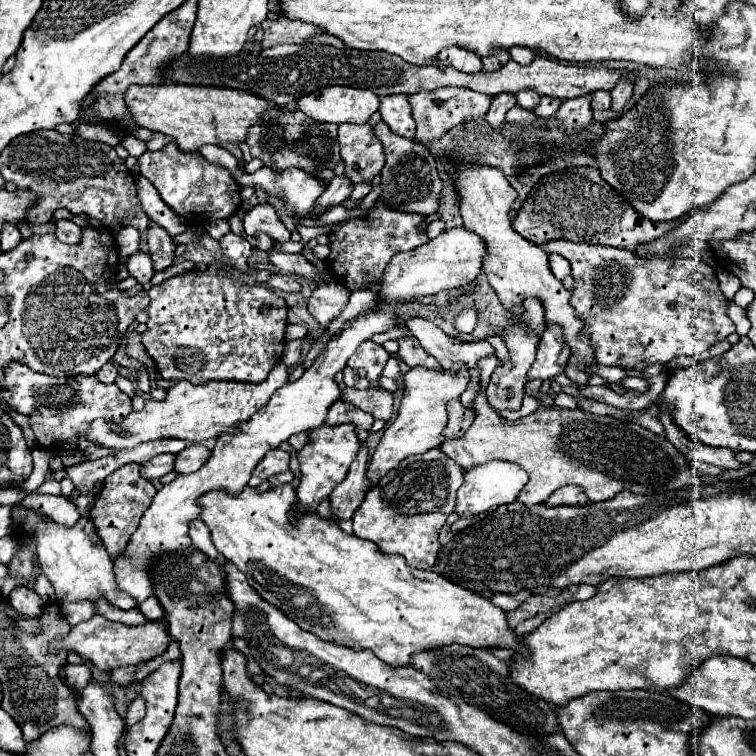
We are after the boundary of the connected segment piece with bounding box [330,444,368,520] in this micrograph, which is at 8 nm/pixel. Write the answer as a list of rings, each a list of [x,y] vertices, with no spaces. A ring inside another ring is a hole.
[[[362,444],[356,460],[352,462],[348,476],[344,482],[340,482],[334,492],[330,494],[330,504],[332,504],[332,514],[336,518],[348,520],[352,518],[354,510],[360,506],[360,502],[366,496],[368,490],[368,480],[366,480],[366,462],[368,462],[368,446]]]

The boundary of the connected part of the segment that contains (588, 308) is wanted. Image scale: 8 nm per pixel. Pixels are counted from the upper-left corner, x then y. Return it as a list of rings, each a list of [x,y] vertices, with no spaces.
[[[568,240],[546,242],[542,248],[546,254],[556,252],[572,264],[574,290],[570,302],[576,316],[584,320],[584,334],[590,338],[598,366],[644,370],[644,366],[668,364],[678,356],[698,356],[734,332],[732,320],[728,318],[728,300],[720,294],[716,272],[700,260],[674,256],[640,258],[626,248],[576,244]]]

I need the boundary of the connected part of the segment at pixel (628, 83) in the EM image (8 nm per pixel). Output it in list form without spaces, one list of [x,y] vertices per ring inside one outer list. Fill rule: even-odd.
[[[620,78],[620,82],[610,90],[610,94],[612,94],[612,110],[616,110],[616,112],[624,110],[624,104],[632,96],[632,86],[634,86],[634,82],[630,78]]]

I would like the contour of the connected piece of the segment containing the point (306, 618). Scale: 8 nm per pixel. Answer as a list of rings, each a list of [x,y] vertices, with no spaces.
[[[292,484],[276,486],[266,492],[246,486],[236,498],[232,498],[232,494],[224,494],[224,490],[212,490],[200,498],[200,518],[210,528],[216,550],[246,574],[252,588],[268,604],[292,618],[298,626],[302,626],[302,630],[316,634],[324,642],[336,642],[354,650],[372,650],[376,658],[392,668],[410,666],[414,654],[448,644],[472,648],[512,648],[520,654],[528,654],[520,636],[508,626],[504,610],[494,606],[492,600],[464,590],[436,572],[410,568],[404,558],[382,554],[372,542],[346,534],[336,522],[324,520],[316,512],[306,512],[296,518],[296,524],[292,524],[290,512],[296,504]]]

